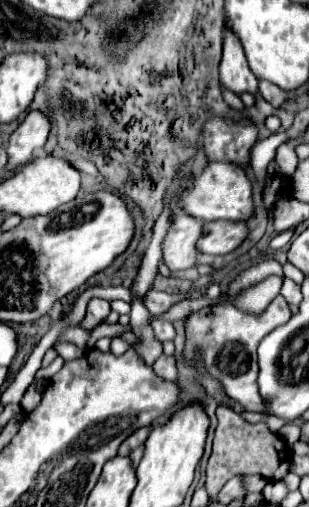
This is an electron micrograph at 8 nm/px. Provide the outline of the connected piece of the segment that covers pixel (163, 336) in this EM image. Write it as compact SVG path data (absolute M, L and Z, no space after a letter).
M162 318L156 319L152 322L152 328L156 332L158 340L172 340L174 338L174 327L171 322L163 320Z

